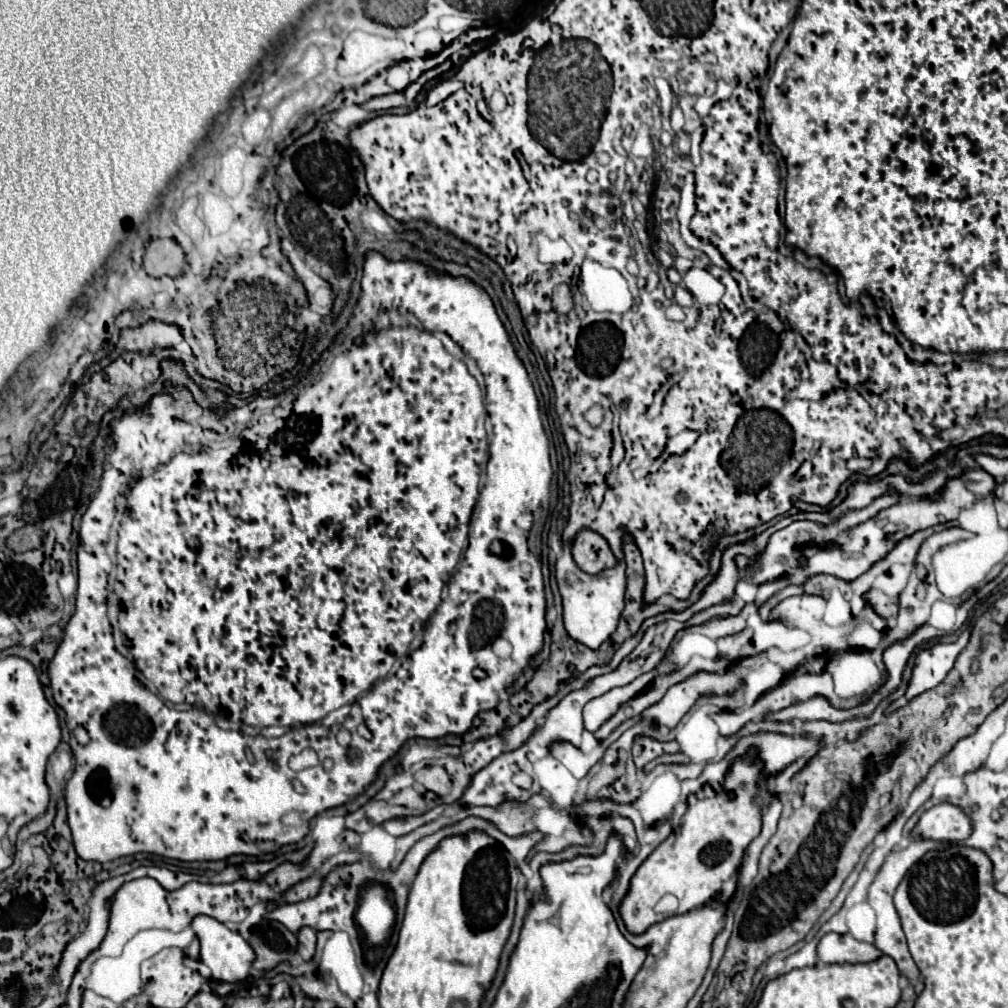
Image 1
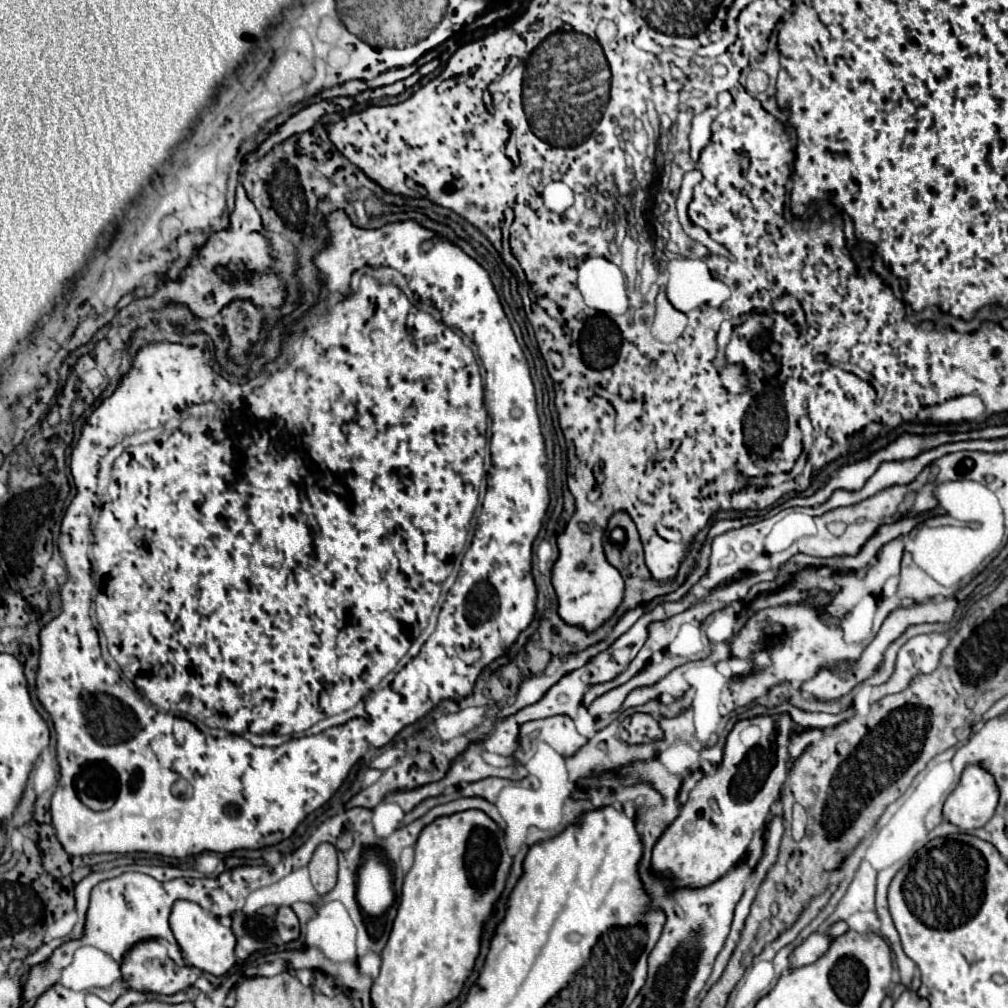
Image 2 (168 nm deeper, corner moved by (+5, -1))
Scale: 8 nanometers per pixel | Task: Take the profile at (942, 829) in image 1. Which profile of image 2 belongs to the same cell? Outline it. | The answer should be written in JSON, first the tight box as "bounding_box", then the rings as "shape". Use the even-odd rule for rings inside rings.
{"bounding_box":[943,765,999,831],"shape":[[[969,765],[943,805],[943,819],[961,831],[979,829],[993,817],[997,799],[999,791],[993,777],[985,769]]]}

